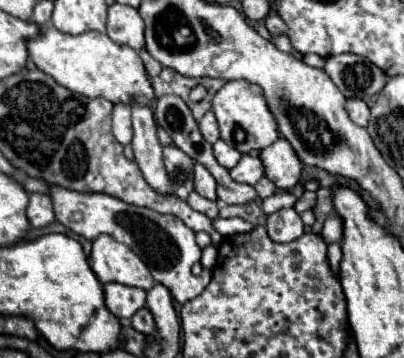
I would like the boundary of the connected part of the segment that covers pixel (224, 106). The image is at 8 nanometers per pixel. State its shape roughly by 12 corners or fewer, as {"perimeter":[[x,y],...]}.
{"perimeter":[[229,81],[213,97],[221,139],[239,153],[279,139],[259,85]]}

